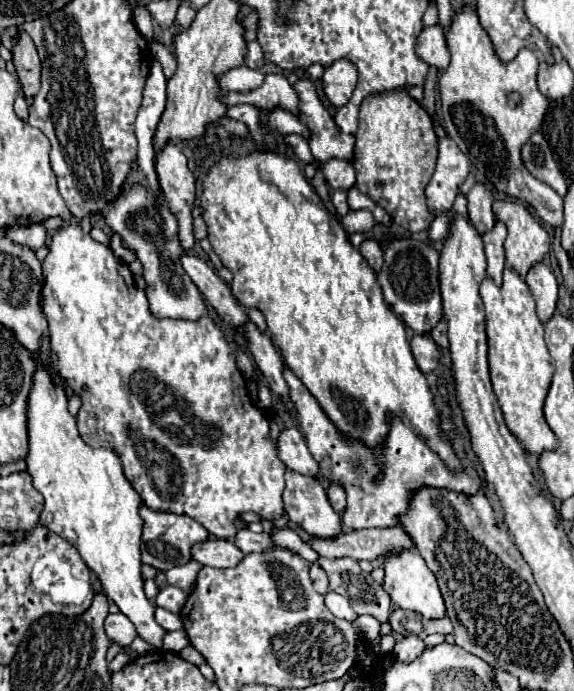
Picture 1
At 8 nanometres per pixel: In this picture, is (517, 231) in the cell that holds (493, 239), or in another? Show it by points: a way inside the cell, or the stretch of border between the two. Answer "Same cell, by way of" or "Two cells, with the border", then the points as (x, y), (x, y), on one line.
Two cells, with the border (497, 219), (504, 222), (504, 224), (506, 224), (506, 228), (508, 229), (508, 235), (506, 241), (504, 242), (504, 248), (506, 253), (505, 267)

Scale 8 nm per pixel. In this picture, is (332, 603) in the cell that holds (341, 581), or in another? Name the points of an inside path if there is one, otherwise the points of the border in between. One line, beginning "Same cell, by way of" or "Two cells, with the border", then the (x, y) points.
Two cells, with the border (329, 590), (345, 596), (345, 599), (348, 599), (352, 605), (354, 612), (359, 615)

